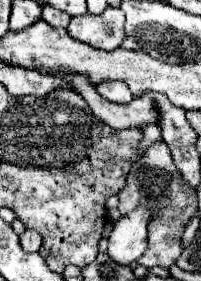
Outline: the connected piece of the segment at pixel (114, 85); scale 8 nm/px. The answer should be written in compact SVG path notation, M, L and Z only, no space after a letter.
M115 80L115 82L99 84L99 86L97 86L97 92L99 92L103 98L107 98L109 102L115 102L115 104L127 104L127 102L133 100L127 84L117 82L117 80Z

